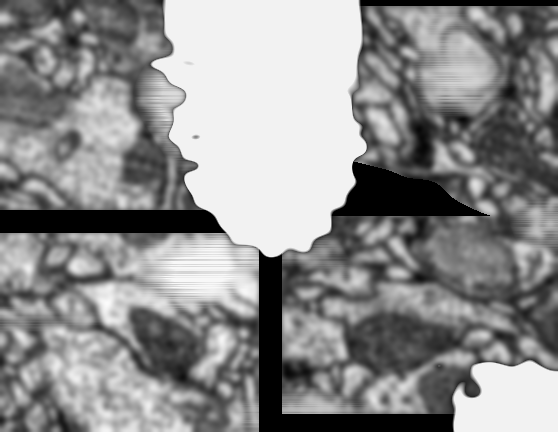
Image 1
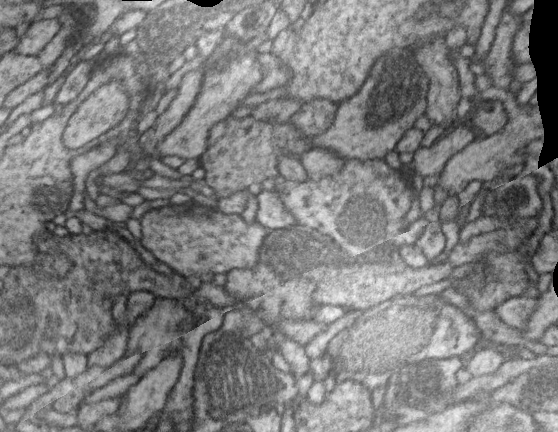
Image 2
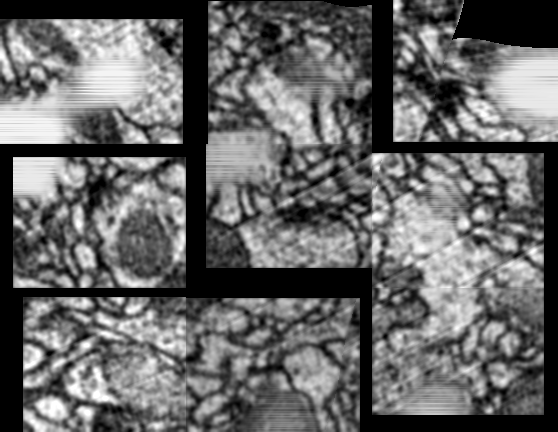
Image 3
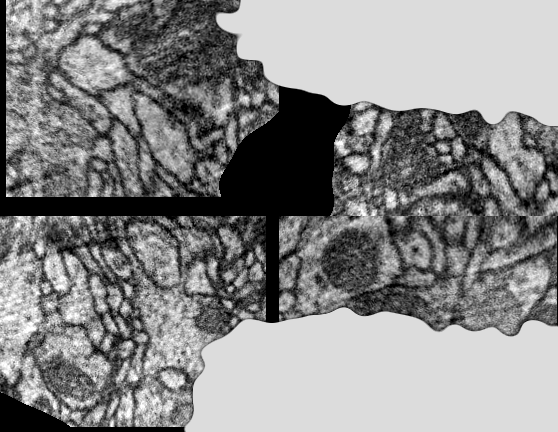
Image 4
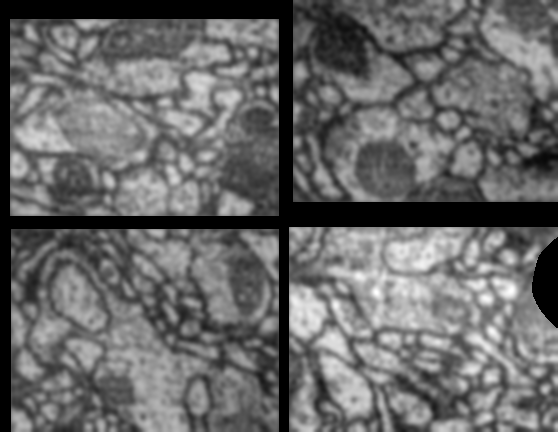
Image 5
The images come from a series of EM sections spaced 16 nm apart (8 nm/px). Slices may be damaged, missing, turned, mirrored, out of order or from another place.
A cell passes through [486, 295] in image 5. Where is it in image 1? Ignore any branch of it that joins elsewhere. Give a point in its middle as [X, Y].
[78, 15]

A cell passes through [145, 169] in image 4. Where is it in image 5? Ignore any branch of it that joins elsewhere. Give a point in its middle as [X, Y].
[381, 379]

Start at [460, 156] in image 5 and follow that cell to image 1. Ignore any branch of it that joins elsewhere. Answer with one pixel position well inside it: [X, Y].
[354, 374]

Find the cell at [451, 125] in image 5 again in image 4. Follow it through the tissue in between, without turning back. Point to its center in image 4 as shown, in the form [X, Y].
[286, 302]

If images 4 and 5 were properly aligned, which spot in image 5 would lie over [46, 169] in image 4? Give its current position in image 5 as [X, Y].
[441, 296]

